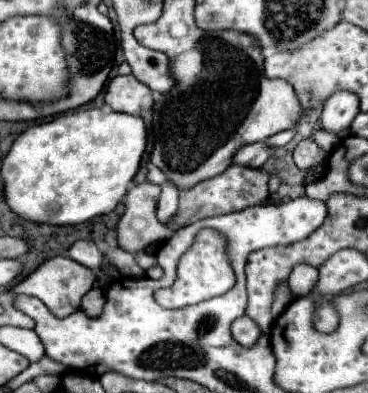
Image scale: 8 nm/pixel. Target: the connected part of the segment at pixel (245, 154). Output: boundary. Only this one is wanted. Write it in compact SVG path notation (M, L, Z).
M258 142L258 144L248 144L244 148L240 148L234 156L234 164L244 164L244 166L250 166L250 168L260 168L268 158L270 154L274 152L274 148L270 148L266 142Z

